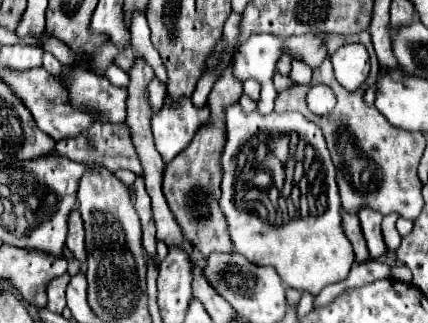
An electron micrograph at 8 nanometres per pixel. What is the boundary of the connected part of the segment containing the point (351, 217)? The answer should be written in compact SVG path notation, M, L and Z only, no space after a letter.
M344 211L344 213L342 213L342 227L344 227L344 233L346 233L346 237L350 239L350 243L352 243L352 247L354 247L356 261L358 261L358 263L366 261L370 255L368 255L368 251L366 251L366 241L364 241L362 229L360 229L358 215Z

